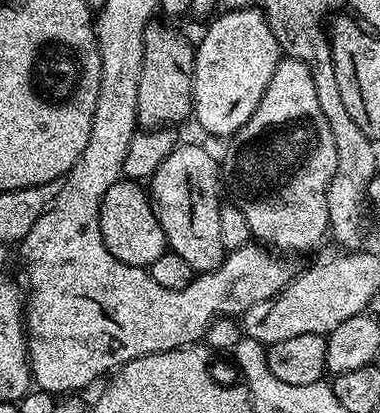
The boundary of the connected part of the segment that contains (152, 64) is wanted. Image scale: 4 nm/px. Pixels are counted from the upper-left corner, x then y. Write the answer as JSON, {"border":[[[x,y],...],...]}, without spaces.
{"border":[[[150,22],[144,30],[144,56],[140,66],[140,82],[136,86],[136,106],[138,122],[143,129],[158,130],[163,126],[174,126],[192,112],[194,99],[194,50],[195,45],[189,44],[180,33],[166,24]]]}

